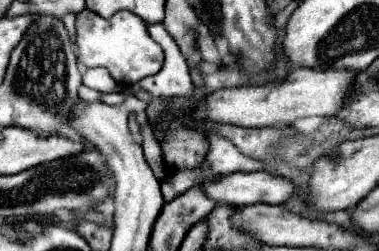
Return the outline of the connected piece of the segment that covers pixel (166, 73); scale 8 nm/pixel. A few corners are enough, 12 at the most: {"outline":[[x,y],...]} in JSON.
{"outline":[[162,24],[148,34],[164,50],[164,66],[130,86],[154,98],[192,94],[190,68]]}

